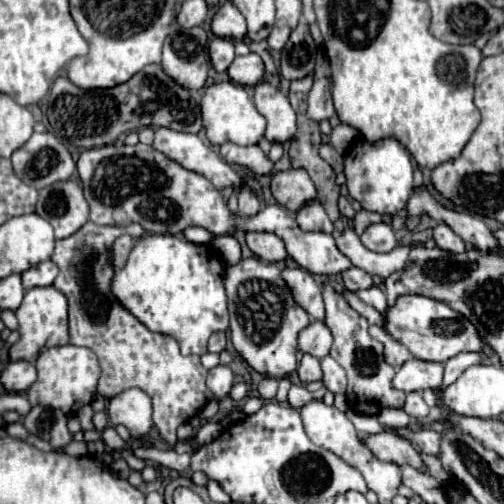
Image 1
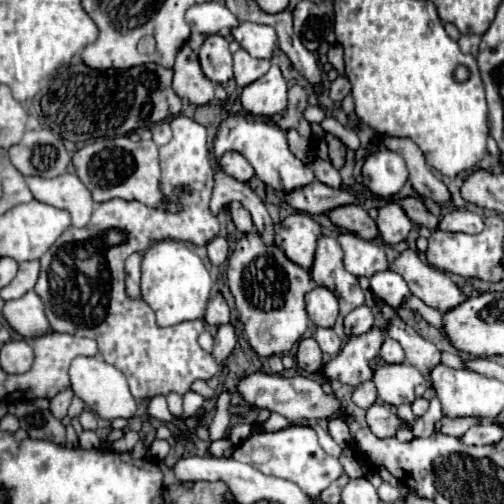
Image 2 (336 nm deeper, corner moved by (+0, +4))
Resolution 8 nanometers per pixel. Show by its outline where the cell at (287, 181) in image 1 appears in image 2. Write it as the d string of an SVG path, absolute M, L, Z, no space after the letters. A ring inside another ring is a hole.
M360 204L338 206L338 208L330 210L328 216L336 226L340 226L352 234L358 234L364 240L376 240L378 238L376 222L368 216L368 212Z

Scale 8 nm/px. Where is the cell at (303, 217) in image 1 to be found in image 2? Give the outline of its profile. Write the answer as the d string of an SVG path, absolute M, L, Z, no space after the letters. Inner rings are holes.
M322 236L318 240L316 258L314 258L314 266L312 266L312 280L326 288L334 286L334 290L336 290L336 296L340 302L340 316L334 324L334 332L340 338L344 338L344 330L342 330L344 316L364 304L364 292L358 284L358 278L352 276L344 268L342 258L344 258L344 252L336 238Z

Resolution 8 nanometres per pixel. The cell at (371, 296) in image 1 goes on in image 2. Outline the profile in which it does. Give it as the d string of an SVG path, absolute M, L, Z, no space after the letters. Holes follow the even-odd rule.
M360 306L356 310L352 310L346 318L344 318L344 332L346 336L358 336L364 334L372 328L374 322L374 314L368 306Z

